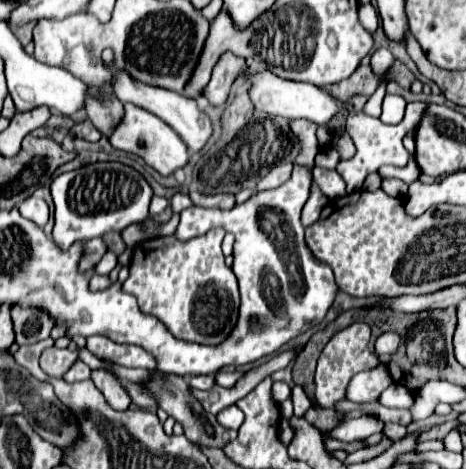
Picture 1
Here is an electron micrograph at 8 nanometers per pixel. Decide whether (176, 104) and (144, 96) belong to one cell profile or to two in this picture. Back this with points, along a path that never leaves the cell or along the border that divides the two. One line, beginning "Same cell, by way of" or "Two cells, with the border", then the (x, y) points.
Same cell, by way of (160, 100)

